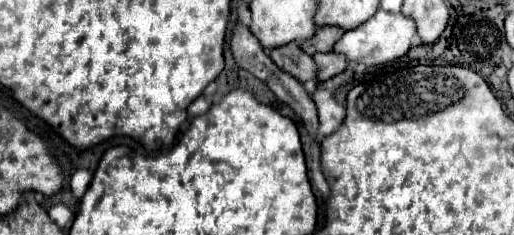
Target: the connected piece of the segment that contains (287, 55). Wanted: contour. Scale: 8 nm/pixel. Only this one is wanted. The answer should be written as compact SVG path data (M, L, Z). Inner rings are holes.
M286 44L280 48L274 48L270 58L274 60L274 64L288 72L290 76L294 76L298 82L306 82L306 80L316 80L316 64L314 60L298 50L298 44Z

